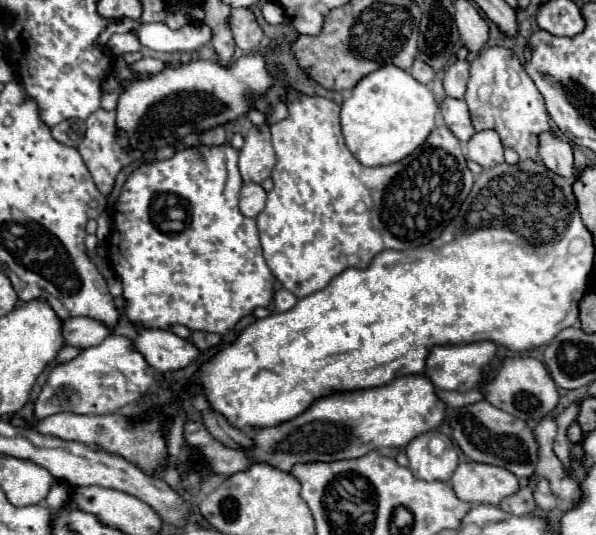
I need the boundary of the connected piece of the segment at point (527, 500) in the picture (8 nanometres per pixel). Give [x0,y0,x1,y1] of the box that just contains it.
[502,474,538,516]

